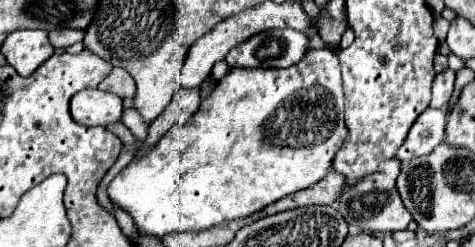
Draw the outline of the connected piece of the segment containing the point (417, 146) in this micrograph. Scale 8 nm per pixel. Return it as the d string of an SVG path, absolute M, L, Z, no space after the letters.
M428 107L424 113L420 113L416 125L412 125L404 145L396 153L396 159L404 163L410 161L412 157L422 157L430 153L436 145L444 141L444 125L446 113L442 109Z

